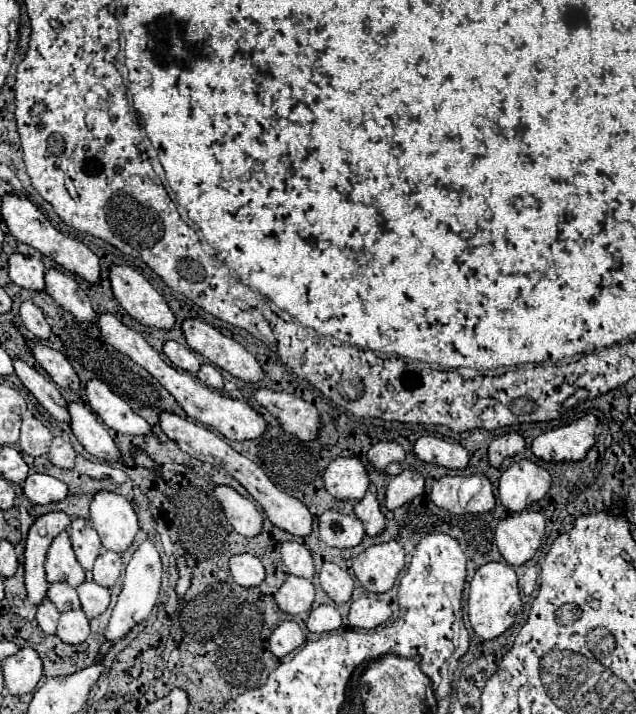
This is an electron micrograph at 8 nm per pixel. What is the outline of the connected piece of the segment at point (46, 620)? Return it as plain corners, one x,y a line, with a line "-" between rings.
43,599
37,607
37,623
45,633
55,633
59,623
59,611
49,599

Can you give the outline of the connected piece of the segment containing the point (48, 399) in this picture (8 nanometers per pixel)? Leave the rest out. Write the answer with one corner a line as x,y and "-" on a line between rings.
13,359
13,367
17,377
21,379
21,383
35,395
35,399
51,413
51,417
55,417
57,421
69,421
69,413
67,413
67,401
63,399
63,395
59,393
57,385
41,371
29,367
27,363
23,363
21,359

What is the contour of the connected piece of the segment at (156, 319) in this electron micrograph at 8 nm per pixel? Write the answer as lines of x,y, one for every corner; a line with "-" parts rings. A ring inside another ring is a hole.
113,265
109,269
109,281
115,299
133,319
149,327
173,327
175,315
167,307
167,301
137,269
127,265

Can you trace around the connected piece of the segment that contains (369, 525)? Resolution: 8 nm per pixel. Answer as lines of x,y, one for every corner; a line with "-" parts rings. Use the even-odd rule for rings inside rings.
367,491
367,495
355,505
355,515
363,521
369,537
377,537
385,529
385,515
381,513
377,497

